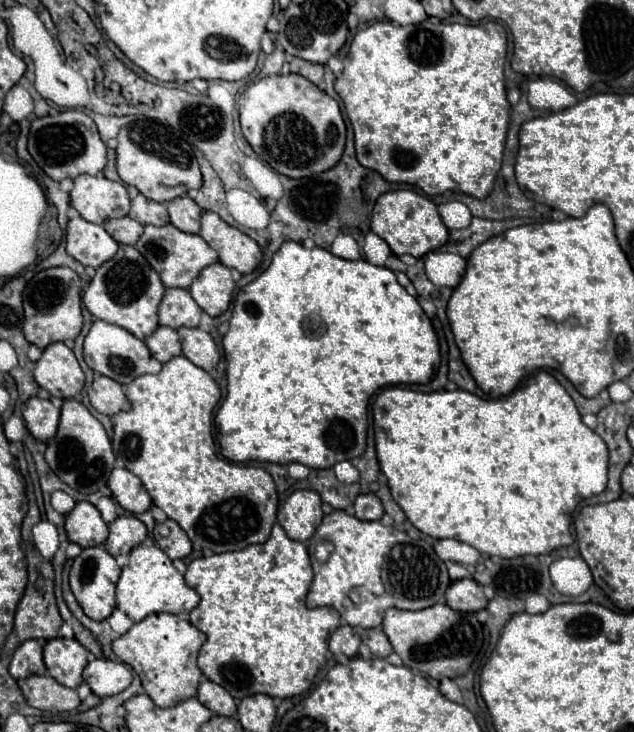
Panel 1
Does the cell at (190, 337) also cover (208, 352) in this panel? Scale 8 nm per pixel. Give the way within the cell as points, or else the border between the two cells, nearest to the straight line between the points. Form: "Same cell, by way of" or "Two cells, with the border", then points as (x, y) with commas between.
Same cell, by way of (202, 349)

